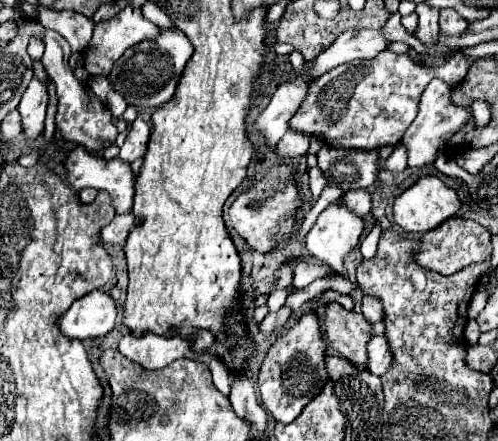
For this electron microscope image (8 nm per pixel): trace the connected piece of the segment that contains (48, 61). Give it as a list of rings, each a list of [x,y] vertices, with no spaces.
[[[47,31],[43,35],[43,43],[45,43],[45,53],[43,53],[41,63],[47,71],[47,75],[55,81],[57,95],[59,95],[59,111],[55,117],[59,133],[63,135],[63,139],[81,143],[91,153],[99,153],[107,143],[115,141],[115,125],[111,121],[109,107],[103,101],[99,101],[99,97],[95,97],[87,85],[77,81],[77,77],[73,75],[73,71],[69,67],[71,47],[59,33]]]

